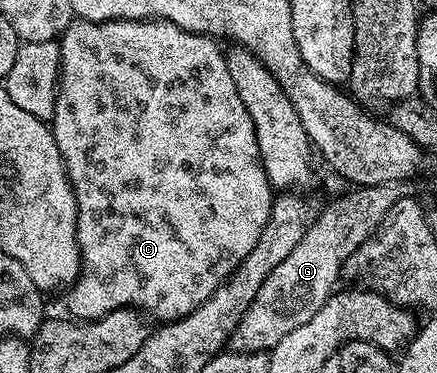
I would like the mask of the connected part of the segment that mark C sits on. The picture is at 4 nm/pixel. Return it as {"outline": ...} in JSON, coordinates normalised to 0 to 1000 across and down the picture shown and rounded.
{"outline":[[[172,51],[165,59],[156,78],[151,70],[142,80],[140,97],[130,110],[135,118],[135,214],[126,241],[126,284],[112,316],[117,362],[135,397],[135,426],[142,450],[146,456],[153,450],[149,475],[151,483],[162,488],[162,509],[172,525],[176,566],[181,568],[176,598],[172,601],[172,638],[181,654],[185,718],[181,724],[181,745],[172,751],[172,761],[160,767],[149,786],[149,794],[153,794],[153,828],[162,836],[156,842],[174,861],[224,861],[243,839],[256,839],[270,828],[307,828],[339,853],[352,855],[357,850],[357,863],[364,866],[389,866],[410,858],[412,850],[430,850],[444,828],[453,828],[460,812],[469,812],[469,802],[478,802],[478,791],[487,791],[487,780],[497,780],[497,769],[506,769],[510,753],[517,753],[538,729],[538,718],[561,694],[561,684],[570,684],[570,673],[579,673],[588,641],[597,641],[597,619],[620,574],[625,509],[616,480],[606,469],[606,448],[593,424],[579,319],[570,319],[570,298],[561,298],[561,276],[551,276],[551,255],[542,255],[542,233],[524,201],[524,180],[519,177],[513,134],[508,129],[501,134],[503,113],[494,102],[476,99],[469,88],[428,83],[396,62],[362,51],[332,56],[192,56]]]}

